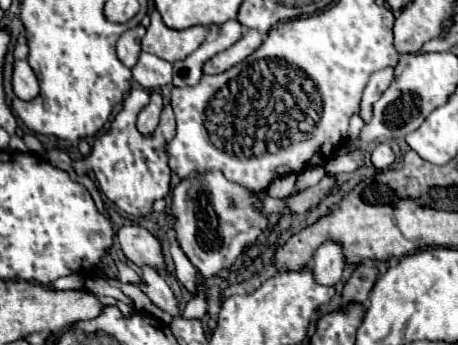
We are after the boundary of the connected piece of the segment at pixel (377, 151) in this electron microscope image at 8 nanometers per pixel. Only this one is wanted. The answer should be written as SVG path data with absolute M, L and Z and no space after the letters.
M379 142L371 150L371 162L377 170L385 170L395 162L395 152L389 142Z

